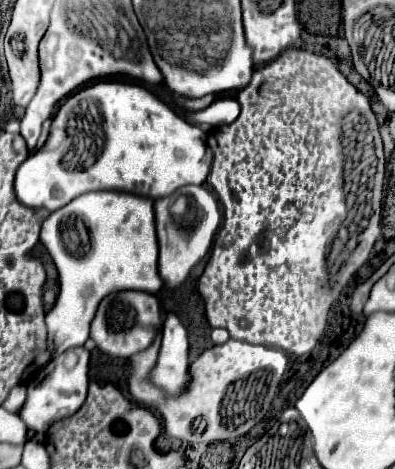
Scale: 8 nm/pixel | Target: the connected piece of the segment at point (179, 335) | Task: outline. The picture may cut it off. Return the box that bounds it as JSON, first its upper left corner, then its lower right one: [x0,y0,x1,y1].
[152,315,188,393]

